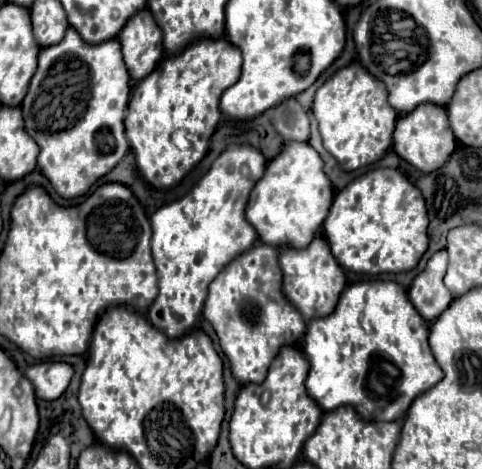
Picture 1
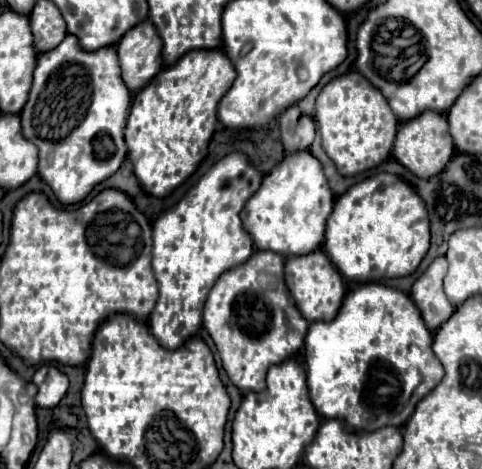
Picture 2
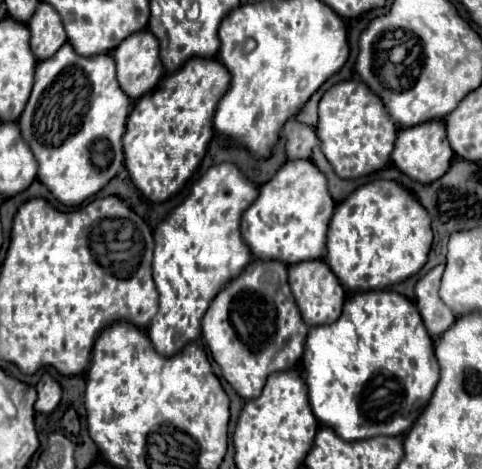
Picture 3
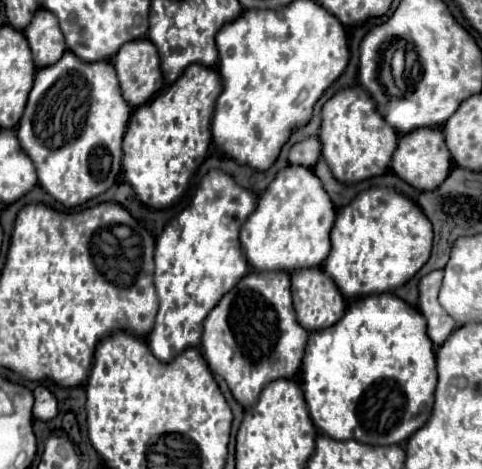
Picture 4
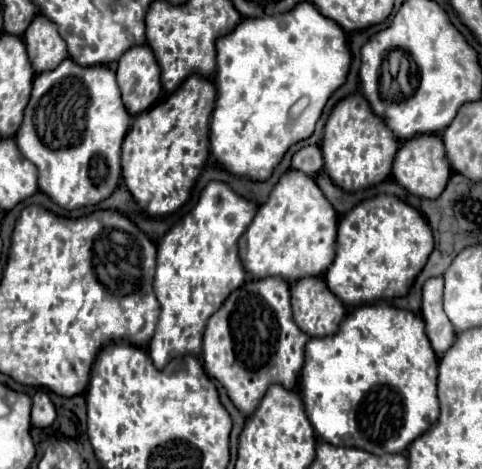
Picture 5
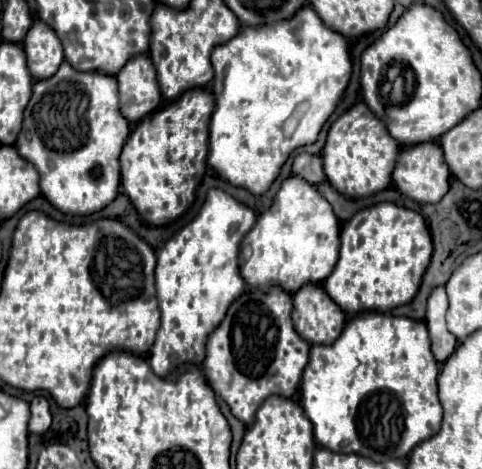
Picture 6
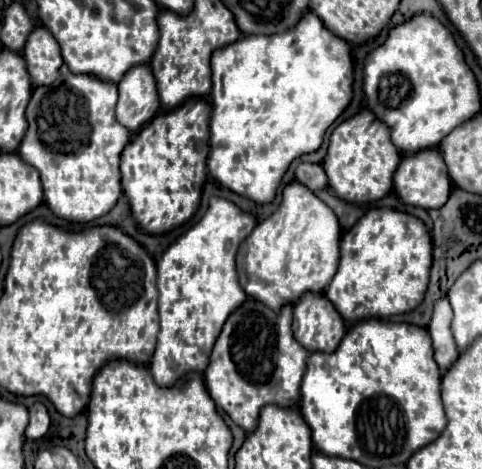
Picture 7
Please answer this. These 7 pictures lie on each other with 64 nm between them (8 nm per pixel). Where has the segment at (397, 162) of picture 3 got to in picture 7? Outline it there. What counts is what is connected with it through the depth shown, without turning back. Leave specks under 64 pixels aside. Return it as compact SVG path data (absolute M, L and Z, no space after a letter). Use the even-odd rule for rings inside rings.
M436 148L404 156L394 172L396 194L412 206L440 208L452 190L448 168Z

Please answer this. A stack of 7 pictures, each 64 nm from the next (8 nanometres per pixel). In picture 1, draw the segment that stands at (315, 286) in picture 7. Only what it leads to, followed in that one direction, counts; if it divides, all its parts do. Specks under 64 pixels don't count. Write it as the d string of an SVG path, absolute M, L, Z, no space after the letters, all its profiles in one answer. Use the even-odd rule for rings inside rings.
M308 142L284 144L280 154L266 164L264 176L256 182L246 206L246 220L256 228L262 242L272 246L304 248L318 232L328 216L334 190L322 170L320 154Z

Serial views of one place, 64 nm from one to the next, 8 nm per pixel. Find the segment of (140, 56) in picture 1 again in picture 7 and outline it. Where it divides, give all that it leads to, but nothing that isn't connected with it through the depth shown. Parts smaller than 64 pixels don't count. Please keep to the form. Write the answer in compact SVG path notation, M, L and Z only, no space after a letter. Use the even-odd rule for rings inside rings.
M148 64L132 66L118 82L118 92L116 118L128 130L140 130L160 112L160 96Z

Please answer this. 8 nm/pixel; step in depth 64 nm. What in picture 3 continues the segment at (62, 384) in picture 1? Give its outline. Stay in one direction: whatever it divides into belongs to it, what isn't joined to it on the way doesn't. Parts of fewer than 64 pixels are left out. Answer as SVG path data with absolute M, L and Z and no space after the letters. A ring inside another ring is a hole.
M44 372L42 378L36 384L36 390L38 390L38 400L34 404L36 412L50 414L58 406L60 398L62 398L62 384L54 376Z

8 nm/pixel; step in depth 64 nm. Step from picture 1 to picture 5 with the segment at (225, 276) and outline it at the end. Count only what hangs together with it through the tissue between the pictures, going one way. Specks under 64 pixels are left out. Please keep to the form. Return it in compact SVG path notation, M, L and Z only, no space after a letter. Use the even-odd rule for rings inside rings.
M270 276L268 280L248 280L238 290L234 290L226 302L220 306L218 312L214 312L206 324L204 330L204 344L202 344L202 360L204 370L210 378L220 380L220 384L226 388L230 400L236 404L240 412L250 416L256 406L260 404L264 392L270 384L282 384L286 388L294 388L298 380L298 372L304 364L304 346L308 342L308 336L300 332L300 328L294 324L292 308L290 308L290 286L286 280L276 280L276 276Z

